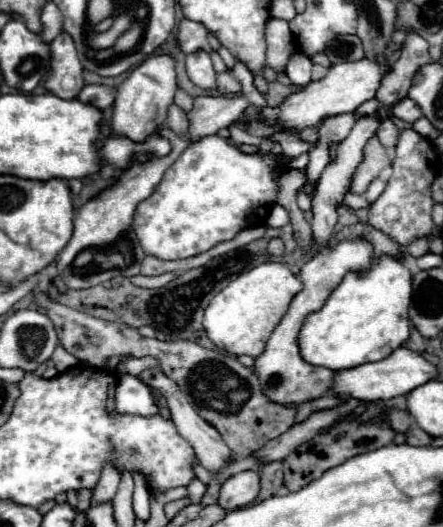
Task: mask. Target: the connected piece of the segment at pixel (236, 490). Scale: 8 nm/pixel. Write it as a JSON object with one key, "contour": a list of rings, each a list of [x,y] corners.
{"contour":[[[246,470],[228,478],[220,490],[218,504],[226,510],[236,510],[248,506],[260,494],[260,472]]]}

